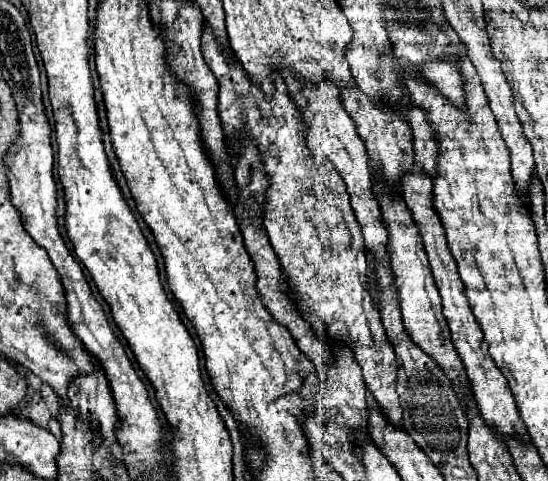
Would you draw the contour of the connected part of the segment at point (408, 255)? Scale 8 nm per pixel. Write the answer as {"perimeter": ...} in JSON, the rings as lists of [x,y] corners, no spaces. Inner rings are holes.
{"perimeter":[[[370,166],[370,174],[372,174],[372,182],[374,182],[374,196],[378,198],[384,226],[388,230],[386,254],[390,260],[390,270],[394,274],[394,284],[398,290],[398,302],[400,302],[402,322],[406,326],[406,332],[410,334],[412,342],[418,344],[418,348],[426,350],[426,354],[430,354],[438,362],[438,366],[444,370],[446,378],[450,378],[454,392],[460,398],[462,410],[468,410],[466,396],[470,392],[470,382],[468,382],[464,366],[452,346],[450,330],[448,330],[446,318],[442,316],[442,298],[434,284],[434,278],[432,278],[430,266],[428,266],[428,258],[426,258],[426,252],[422,246],[422,238],[418,234],[418,226],[414,226],[414,220],[410,218],[410,210],[404,200],[394,202],[394,198],[386,198],[386,194],[382,194],[382,182],[378,182],[378,178],[374,176],[374,166]]]}

